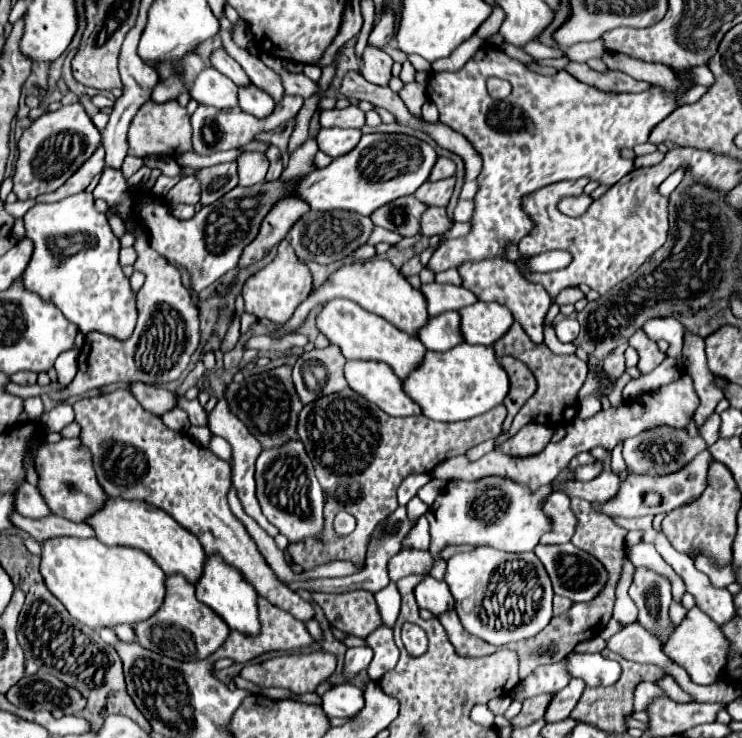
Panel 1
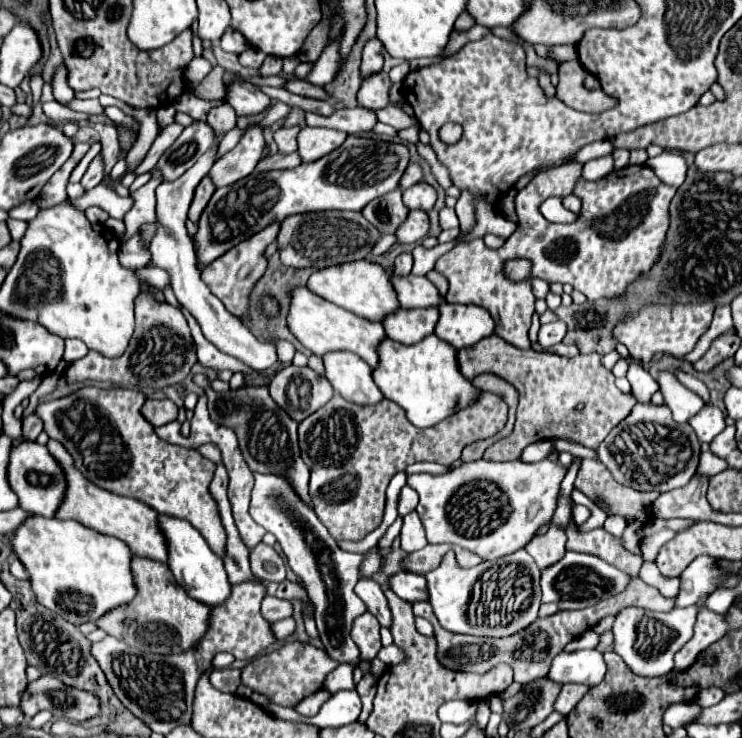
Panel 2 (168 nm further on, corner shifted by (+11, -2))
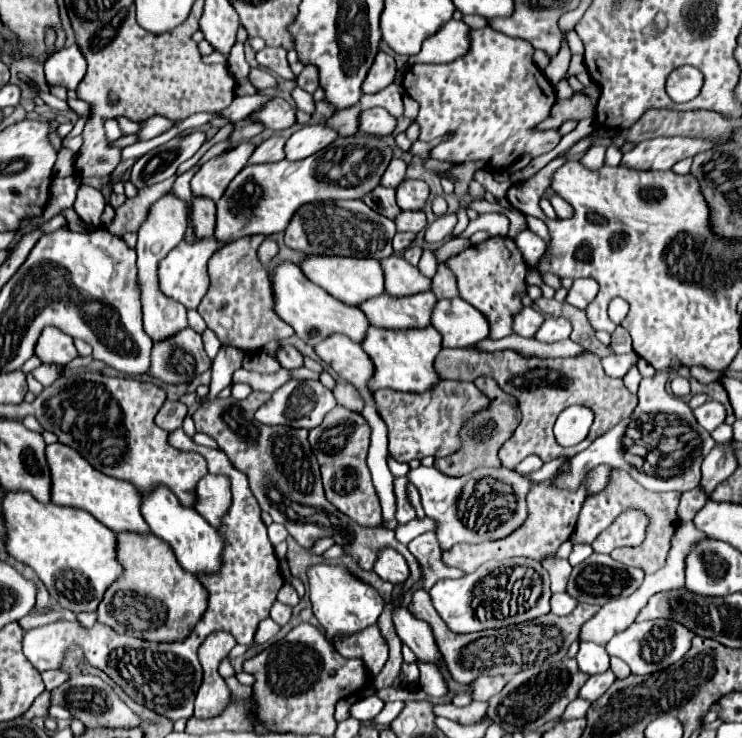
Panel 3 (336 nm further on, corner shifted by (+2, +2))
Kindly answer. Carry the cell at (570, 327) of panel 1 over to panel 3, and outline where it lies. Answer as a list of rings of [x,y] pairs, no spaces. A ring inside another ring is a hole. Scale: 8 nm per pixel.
[[[546,318],[538,328],[538,332],[534,334],[534,340],[554,344],[558,340],[566,340],[570,332],[572,332],[572,326],[566,318]]]

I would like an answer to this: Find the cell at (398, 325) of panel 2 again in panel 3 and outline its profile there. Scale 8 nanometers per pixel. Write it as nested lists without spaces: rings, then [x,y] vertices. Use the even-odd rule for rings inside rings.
[[[432,292],[402,298],[380,294],[378,298],[368,298],[366,302],[358,304],[358,308],[366,314],[366,318],[370,318],[370,326],[404,330],[428,326],[434,304],[436,296]]]

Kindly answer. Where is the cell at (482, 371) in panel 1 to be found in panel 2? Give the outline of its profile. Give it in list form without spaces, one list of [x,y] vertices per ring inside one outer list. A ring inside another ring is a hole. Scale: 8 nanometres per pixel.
[[[435,334],[427,336],[419,344],[411,344],[411,346],[387,338],[379,346],[379,360],[381,360],[381,364],[373,370],[375,384],[379,386],[379,390],[383,392],[383,396],[387,400],[397,402],[405,410],[407,420],[417,428],[437,426],[445,418],[457,414],[457,410],[465,410],[465,406],[473,406],[473,402],[483,392],[483,390],[477,390],[477,386],[473,386],[473,382],[461,374],[461,370],[457,366],[457,350],[453,350],[453,346],[449,346],[449,342],[441,342],[441,338],[437,338]]]

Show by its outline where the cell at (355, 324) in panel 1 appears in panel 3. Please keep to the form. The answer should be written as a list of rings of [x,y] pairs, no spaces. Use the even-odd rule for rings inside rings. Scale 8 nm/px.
[[[280,262],[268,274],[274,290],[274,312],[278,312],[278,318],[290,324],[296,330],[296,336],[300,336],[306,344],[316,346],[318,342],[336,332],[346,334],[354,342],[362,342],[368,330],[368,318],[356,306],[348,306],[326,294],[322,288],[312,284],[292,262]]]

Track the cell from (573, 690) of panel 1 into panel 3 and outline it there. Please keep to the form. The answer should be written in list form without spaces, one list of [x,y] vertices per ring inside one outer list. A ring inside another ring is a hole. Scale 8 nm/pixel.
[[[606,670],[606,672],[602,672],[602,674],[594,674],[594,676],[590,676],[588,678],[588,682],[582,686],[582,690],[580,690],[580,698],[586,698],[586,700],[590,700],[590,702],[594,702],[594,700],[598,700],[608,688],[610,688],[610,684],[616,680],[616,674],[612,672],[612,670]]]

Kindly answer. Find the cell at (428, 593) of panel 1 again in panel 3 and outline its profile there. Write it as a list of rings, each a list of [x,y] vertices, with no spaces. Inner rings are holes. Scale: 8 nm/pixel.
[[[392,548],[378,550],[376,562],[374,562],[374,572],[392,584],[402,584],[408,578],[408,564],[404,556]]]

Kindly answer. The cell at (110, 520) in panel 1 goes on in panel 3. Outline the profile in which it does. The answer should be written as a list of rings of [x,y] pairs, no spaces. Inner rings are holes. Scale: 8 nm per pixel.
[[[60,442],[46,446],[46,460],[50,466],[54,504],[86,510],[114,532],[140,532],[140,534],[150,532],[148,524],[140,514],[140,492],[130,482],[116,480],[94,470],[76,450]]]

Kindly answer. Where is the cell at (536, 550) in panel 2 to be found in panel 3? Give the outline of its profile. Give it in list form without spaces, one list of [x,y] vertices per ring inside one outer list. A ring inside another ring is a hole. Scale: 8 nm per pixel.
[[[550,556],[550,558],[542,560],[542,566],[550,574],[552,592],[566,592],[566,582],[568,582],[568,576],[570,576],[570,570],[572,570],[568,560],[558,560],[556,556]]]

